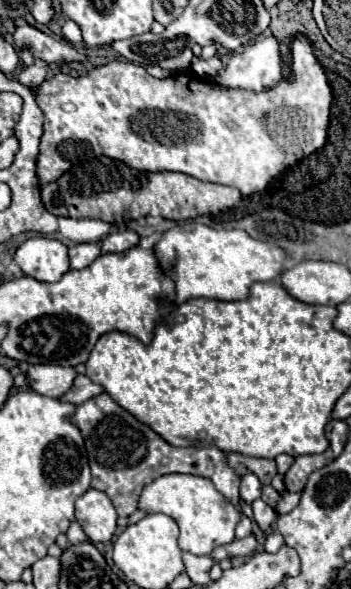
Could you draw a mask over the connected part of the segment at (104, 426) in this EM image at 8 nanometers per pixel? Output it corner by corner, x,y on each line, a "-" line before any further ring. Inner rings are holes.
107,393
77,405
77,411
71,421
81,429
85,437
87,457
93,473
91,487
107,493
121,517
129,517
137,509
137,501
145,485
167,473
191,473
207,477
239,509
241,477
229,467
225,453
215,445
181,449
173,447
163,437
159,437
149,425
137,421
129,411
119,407

